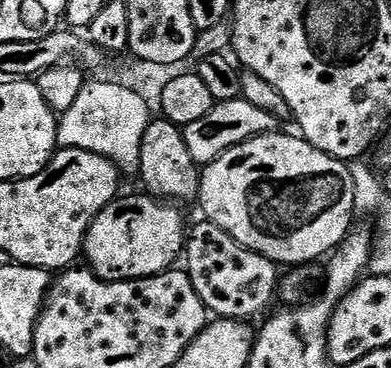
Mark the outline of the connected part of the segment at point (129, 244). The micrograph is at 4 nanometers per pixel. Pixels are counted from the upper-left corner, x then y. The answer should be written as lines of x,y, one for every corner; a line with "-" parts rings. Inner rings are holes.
146,192
120,196
106,206
93,220
87,230
87,239
83,241
83,254
86,265
105,282
128,282
134,278
151,278
172,269
180,261
185,250
185,226
183,214
178,205
167,200
160,200

